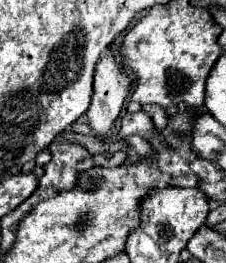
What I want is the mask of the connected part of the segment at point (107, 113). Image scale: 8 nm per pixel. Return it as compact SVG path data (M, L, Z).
M113 55L103 57L95 67L93 99L85 117L93 135L103 141L103 135L109 133L115 119L123 109L123 101L129 93L131 79L121 73L117 59Z

